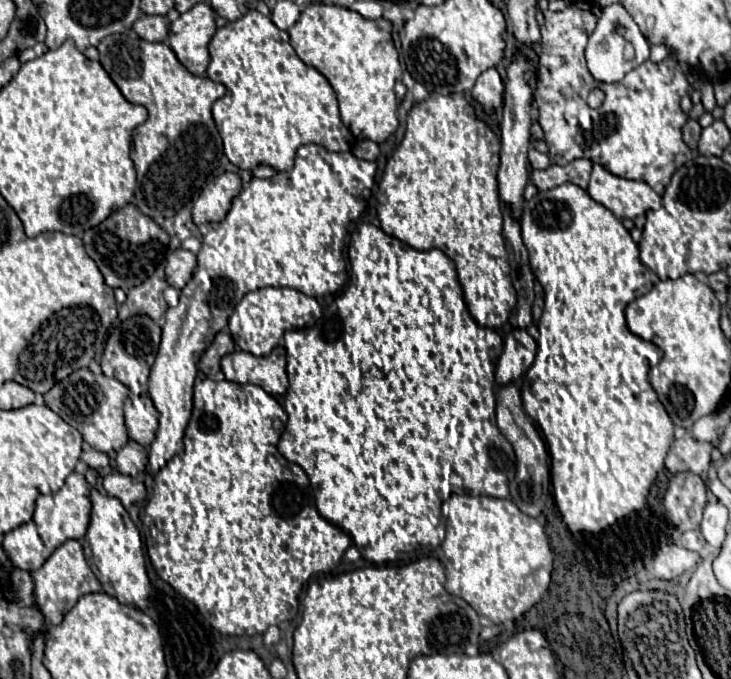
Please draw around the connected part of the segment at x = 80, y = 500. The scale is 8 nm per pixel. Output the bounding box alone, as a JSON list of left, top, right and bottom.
[3,473,91,571]

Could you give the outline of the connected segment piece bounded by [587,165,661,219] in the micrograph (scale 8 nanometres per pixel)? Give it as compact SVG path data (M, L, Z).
M593 165L587 191L617 219L635 219L649 209L661 207L661 197L645 181L627 181L601 165Z

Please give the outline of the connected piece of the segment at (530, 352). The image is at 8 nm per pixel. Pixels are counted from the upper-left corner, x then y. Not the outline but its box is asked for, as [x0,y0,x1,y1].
[497,329,537,385]

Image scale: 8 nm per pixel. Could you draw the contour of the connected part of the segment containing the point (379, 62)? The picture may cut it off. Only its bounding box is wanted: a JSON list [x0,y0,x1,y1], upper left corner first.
[287,3,401,143]

